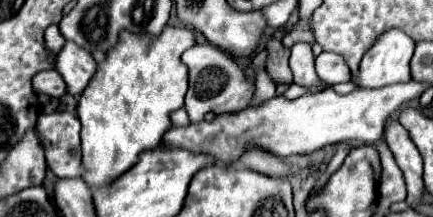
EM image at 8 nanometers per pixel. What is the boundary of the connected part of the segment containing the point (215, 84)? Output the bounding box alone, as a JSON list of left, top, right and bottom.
[181,43,255,123]

